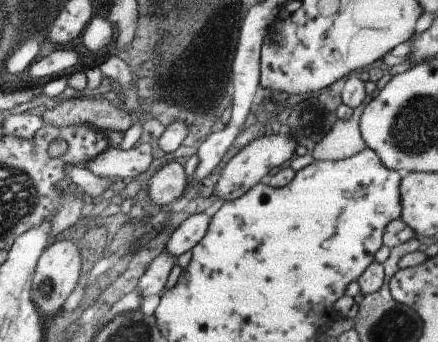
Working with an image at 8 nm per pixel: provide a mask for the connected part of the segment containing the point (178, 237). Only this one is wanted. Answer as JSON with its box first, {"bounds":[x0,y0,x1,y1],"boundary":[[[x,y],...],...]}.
{"bounds":[166,213,210,257],"boundary":[[[195,213],[184,220],[170,236],[166,250],[174,257],[181,256],[201,242],[210,225],[210,217],[206,213]]]}

